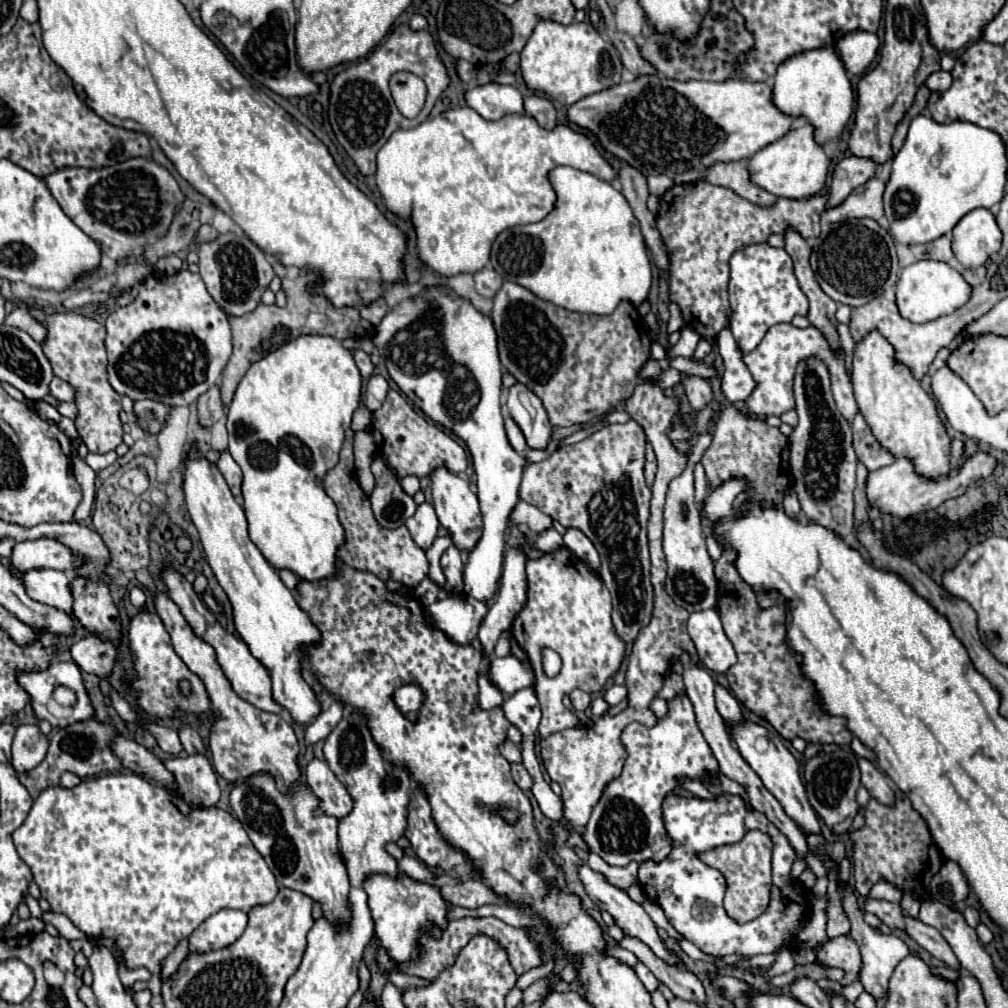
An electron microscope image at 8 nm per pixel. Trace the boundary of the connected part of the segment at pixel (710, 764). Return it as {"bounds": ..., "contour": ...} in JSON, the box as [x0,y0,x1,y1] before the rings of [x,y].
{"bounds":[581,695,719,867],"contour":[[[687,695],[669,701],[669,715],[659,719],[655,727],[643,729],[639,723],[627,725],[621,735],[627,749],[627,761],[621,777],[607,785],[603,797],[593,807],[591,819],[585,825],[581,837],[591,851],[595,851],[609,865],[625,867],[629,861],[663,861],[671,851],[671,839],[665,835],[661,819],[661,803],[667,793],[679,787],[683,775],[691,779],[707,777],[707,771],[717,773],[719,763],[713,757],[711,747],[703,739],[693,705]]]}

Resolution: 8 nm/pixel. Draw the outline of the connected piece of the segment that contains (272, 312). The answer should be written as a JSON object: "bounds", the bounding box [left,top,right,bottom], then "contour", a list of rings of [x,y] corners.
{"bounds":[221,273,375,405],"contour":[[[313,273],[299,275],[297,279],[283,279],[283,289],[287,293],[287,305],[277,307],[277,305],[259,305],[255,313],[247,313],[247,317],[235,317],[235,321],[229,319],[231,331],[233,331],[233,355],[223,371],[221,379],[221,393],[223,393],[223,403],[229,405],[241,377],[247,373],[251,363],[263,359],[269,351],[279,349],[291,339],[297,339],[299,335],[305,333],[315,333],[315,335],[331,335],[335,339],[345,339],[345,337],[371,337],[375,333],[375,327],[361,319],[357,307],[341,307],[335,309],[331,301],[319,293],[307,291],[311,283],[315,283],[319,277]]]}

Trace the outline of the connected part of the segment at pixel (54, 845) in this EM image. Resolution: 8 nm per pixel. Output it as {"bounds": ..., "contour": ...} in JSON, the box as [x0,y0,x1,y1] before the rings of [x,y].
{"bounds":[13,773,279,983],"contour":[[[117,773],[117,775],[105,775],[101,779],[81,781],[73,789],[65,789],[65,787],[45,789],[33,801],[33,807],[31,807],[27,819],[23,821],[23,825],[13,833],[13,841],[15,841],[19,857],[29,865],[29,869],[33,873],[33,881],[41,889],[41,897],[47,899],[51,909],[57,911],[57,913],[67,915],[73,921],[73,925],[89,937],[109,937],[109,939],[113,939],[115,947],[111,951],[113,951],[115,959],[117,959],[117,955],[121,955],[125,959],[127,969],[137,969],[137,967],[149,969],[155,983],[159,979],[161,963],[165,961],[165,957],[175,949],[175,945],[181,939],[189,937],[191,931],[195,931],[199,927],[199,923],[205,921],[211,913],[217,913],[219,909],[239,909],[239,911],[249,913],[257,905],[271,903],[279,893],[275,875],[265,865],[265,859],[253,847],[253,843],[247,837],[245,829],[239,825],[239,821],[231,813],[227,813],[219,807],[191,807],[181,797],[173,795],[173,791],[167,791],[163,785],[161,787],[153,785],[151,781],[141,779],[141,775],[135,775],[135,773]]]}

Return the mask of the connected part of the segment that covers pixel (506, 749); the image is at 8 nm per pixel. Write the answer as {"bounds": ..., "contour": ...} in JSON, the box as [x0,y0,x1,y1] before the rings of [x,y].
{"bounds":[499,739,522,763],"contour":[[[506,739],[504,743],[499,747],[500,753],[507,759],[510,763],[522,762],[521,753],[517,745],[513,744],[511,741]]]}

